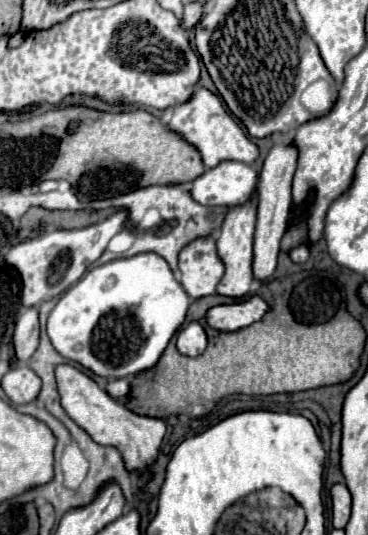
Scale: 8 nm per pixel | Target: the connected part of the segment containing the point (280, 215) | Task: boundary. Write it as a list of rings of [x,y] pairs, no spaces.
[[[281,142],[281,144],[273,144],[273,148],[269,150],[263,162],[263,170],[261,170],[261,178],[257,186],[257,224],[255,224],[253,266],[251,266],[253,278],[257,282],[267,282],[277,268],[279,242],[281,242],[281,234],[285,234],[287,220],[289,220],[289,206],[293,202],[291,182],[297,170],[297,156],[299,152],[291,142]]]

